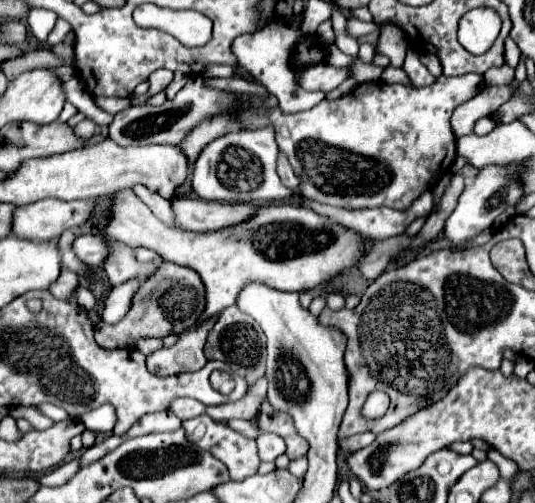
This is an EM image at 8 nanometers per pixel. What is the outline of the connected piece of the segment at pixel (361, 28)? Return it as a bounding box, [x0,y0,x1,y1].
[347,19,379,37]

